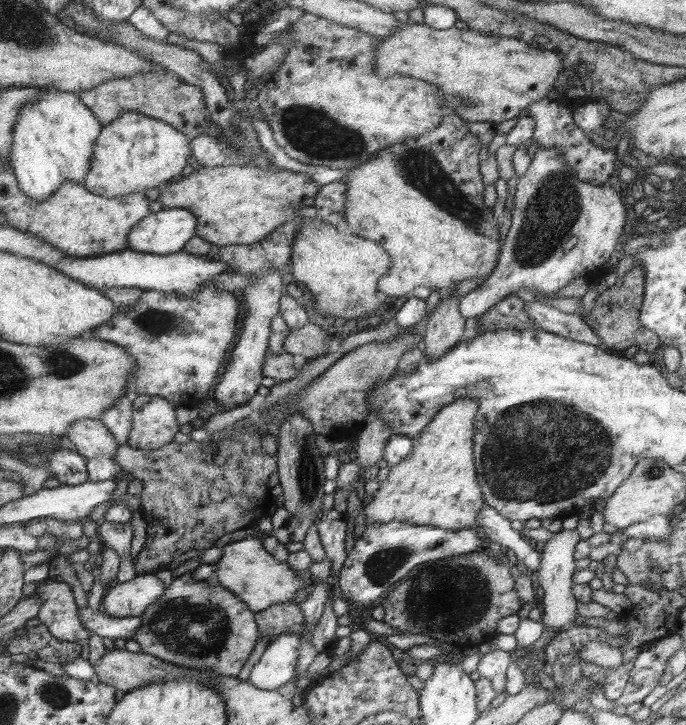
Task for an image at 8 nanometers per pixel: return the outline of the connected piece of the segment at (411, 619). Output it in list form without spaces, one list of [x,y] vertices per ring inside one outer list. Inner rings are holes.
[[[487,550],[456,556],[429,562],[427,567],[416,566],[416,570],[393,587],[388,598],[380,604],[384,609],[384,618],[380,621],[405,634],[428,635],[466,652],[494,639],[498,621],[518,614],[522,608],[522,599],[514,590],[508,564],[499,564]]]

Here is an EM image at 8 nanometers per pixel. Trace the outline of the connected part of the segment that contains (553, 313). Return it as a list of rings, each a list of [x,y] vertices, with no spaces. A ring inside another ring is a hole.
[[[527,302],[526,312],[530,314],[537,328],[563,335],[564,338],[576,339],[578,342],[602,346],[600,336],[586,324],[580,314],[566,314],[541,302]]]

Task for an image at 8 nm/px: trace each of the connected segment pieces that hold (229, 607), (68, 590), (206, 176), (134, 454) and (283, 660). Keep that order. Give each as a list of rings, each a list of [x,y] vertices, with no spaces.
[[[192,572],[174,579],[163,596],[140,617],[142,629],[128,640],[135,640],[142,647],[141,652],[184,668],[213,668],[219,676],[238,677],[261,636],[256,612],[243,599],[219,583],[196,580]]]
[[[54,580],[40,581],[37,585],[35,594],[42,600],[37,618],[47,631],[58,640],[78,642],[81,647],[88,645],[88,631],[78,617],[79,606],[71,586]]]
[[[256,166],[202,167],[187,178],[160,187],[159,202],[164,209],[192,211],[198,220],[195,236],[218,247],[252,245],[262,241],[305,208],[315,212],[315,199],[322,186],[306,173],[264,169]]]
[[[257,430],[232,432],[230,442],[191,443],[172,442],[158,450],[140,450],[130,445],[120,445],[113,459],[120,469],[142,481],[139,494],[141,512],[147,524],[146,540],[142,550],[134,558],[136,574],[154,573],[168,568],[174,558],[192,550],[212,548],[224,534],[258,525],[262,516],[268,514],[272,504],[267,484],[270,476],[277,472],[278,439]]]
[[[280,634],[269,642],[262,658],[252,668],[248,682],[261,690],[278,690],[294,680],[300,648],[300,635]]]

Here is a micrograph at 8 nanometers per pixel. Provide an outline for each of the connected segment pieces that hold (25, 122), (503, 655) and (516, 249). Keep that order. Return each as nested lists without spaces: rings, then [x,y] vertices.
[[[46,87],[40,93],[40,100],[30,101],[21,110],[8,153],[23,194],[41,202],[62,189],[66,181],[83,185],[92,166],[96,140],[99,140],[102,130],[103,124],[98,116],[79,95]]]
[[[496,650],[484,653],[478,662],[478,674],[480,677],[490,680],[493,688],[502,693],[507,684],[507,671],[513,662],[514,653]]]
[[[538,149],[528,172],[517,183],[514,210],[511,212],[512,226],[501,248],[499,264],[496,265],[495,272],[490,273],[476,290],[461,298],[459,310],[465,319],[487,313],[492,306],[514,295],[521,288],[550,294],[557,293],[578,276],[583,276],[587,281],[597,280],[601,276],[596,274],[596,278],[592,278],[592,272],[598,270],[602,262],[610,258],[614,248],[621,247],[616,246],[616,242],[620,240],[626,224],[626,208],[620,202],[622,192],[614,190],[612,182],[601,186],[583,182],[578,178],[578,174],[566,166],[559,151]]]

